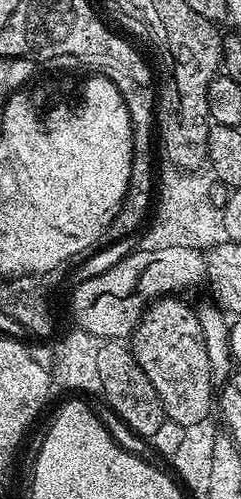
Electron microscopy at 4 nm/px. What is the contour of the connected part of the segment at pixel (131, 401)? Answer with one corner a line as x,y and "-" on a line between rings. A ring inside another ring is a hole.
107,341
100,344
97,360
101,395
116,415
123,419
141,437
157,436
164,430
166,415
157,391
145,371
132,354
130,348
121,341

